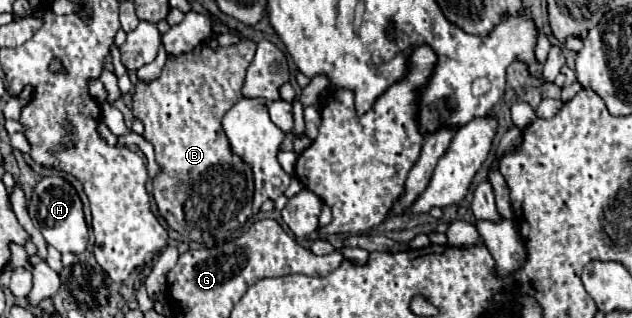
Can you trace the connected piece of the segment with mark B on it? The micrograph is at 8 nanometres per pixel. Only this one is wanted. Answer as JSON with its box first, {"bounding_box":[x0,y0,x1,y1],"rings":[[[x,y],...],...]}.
{"bounding_box":[132,39,256,247],"rings":[[[244,39],[232,47],[212,49],[208,43],[200,43],[196,49],[184,55],[168,55],[160,77],[152,81],[138,81],[134,85],[132,113],[144,123],[144,137],[154,145],[156,163],[162,167],[154,177],[154,201],[166,223],[182,237],[204,243],[206,247],[222,245],[232,239],[244,223],[252,217],[252,169],[242,157],[236,157],[228,149],[228,139],[222,131],[224,113],[242,99],[242,85],[246,69],[254,57],[256,43]]]}

